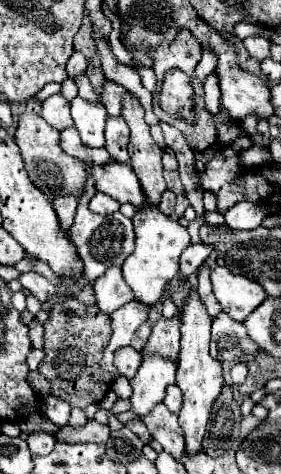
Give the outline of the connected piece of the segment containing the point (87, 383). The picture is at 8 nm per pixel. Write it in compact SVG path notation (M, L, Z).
M74 299L56 303L48 321L44 323L44 361L38 365L38 373L50 381L50 393L68 401L70 407L86 409L92 403L100 403L112 385L112 375L102 371L98 361L112 337L110 315L98 307L84 307Z

